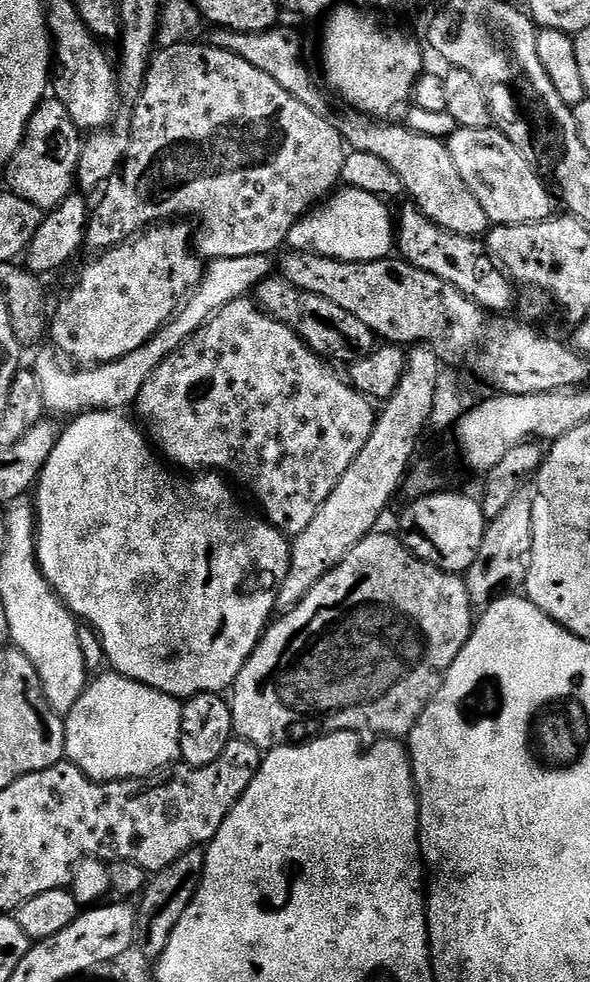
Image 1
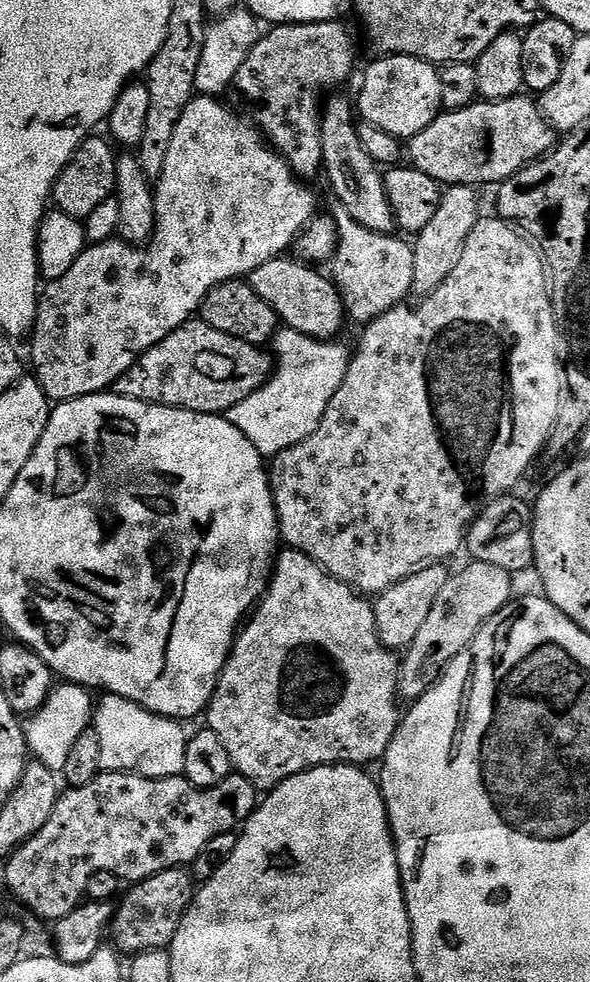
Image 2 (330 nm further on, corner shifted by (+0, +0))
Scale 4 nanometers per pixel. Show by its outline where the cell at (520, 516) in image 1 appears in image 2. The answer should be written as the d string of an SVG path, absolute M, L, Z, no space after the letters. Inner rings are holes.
M472 560L461 572L453 571L449 575L434 606L430 606L426 623L422 630L418 630L418 638L414 638L411 648L403 653L400 660L398 696L401 701L421 700L444 675L448 663L471 649L472 639L479 634L482 626L486 626L486 622L513 599L512 580L513 573L481 560Z

